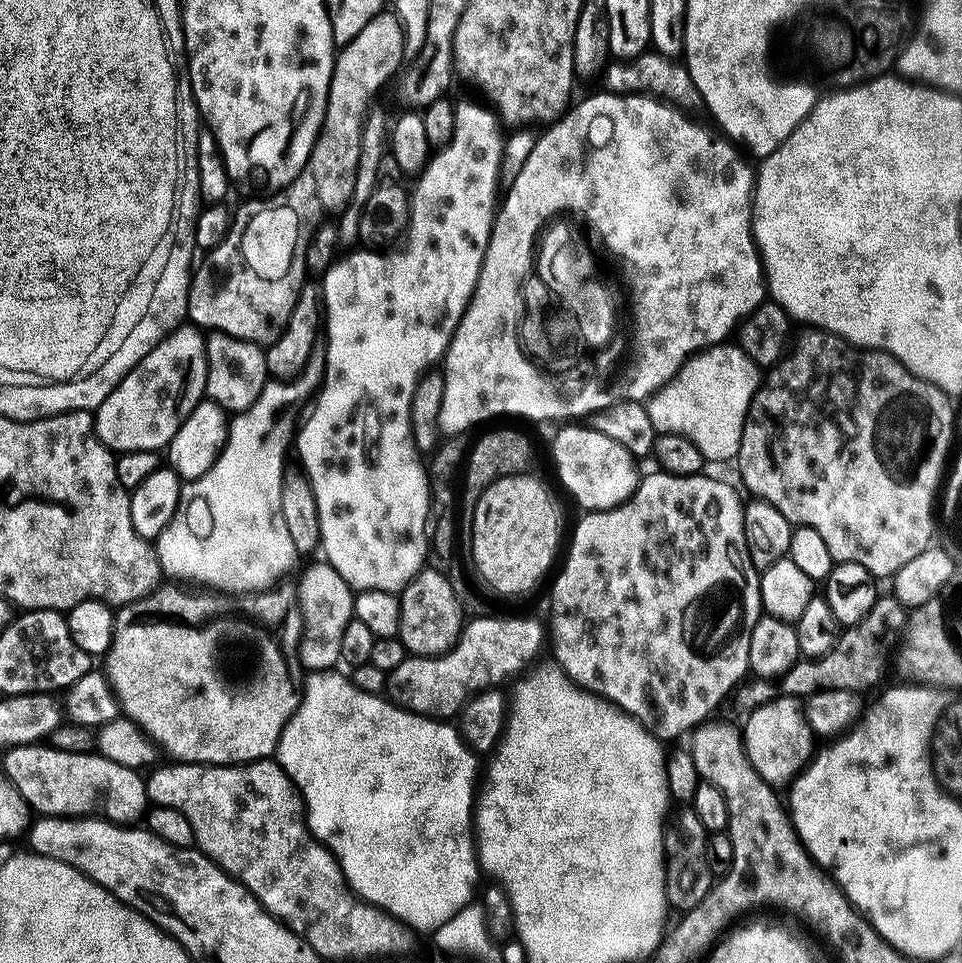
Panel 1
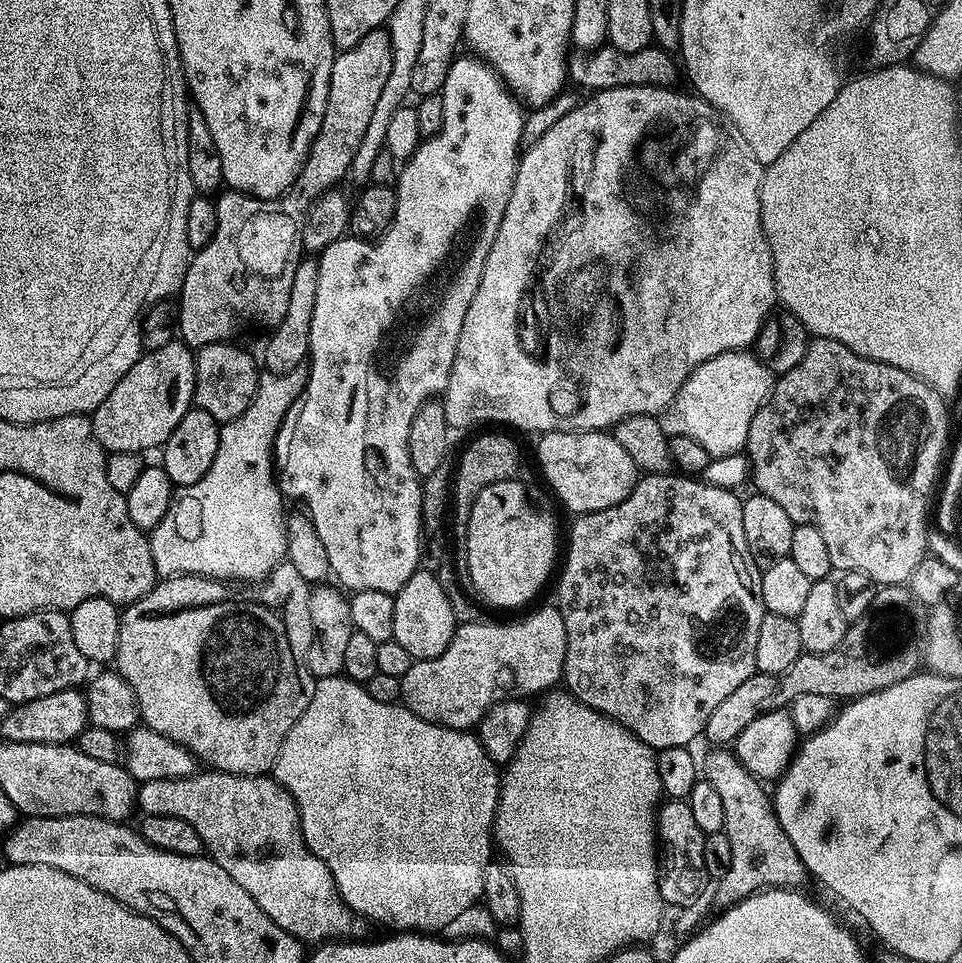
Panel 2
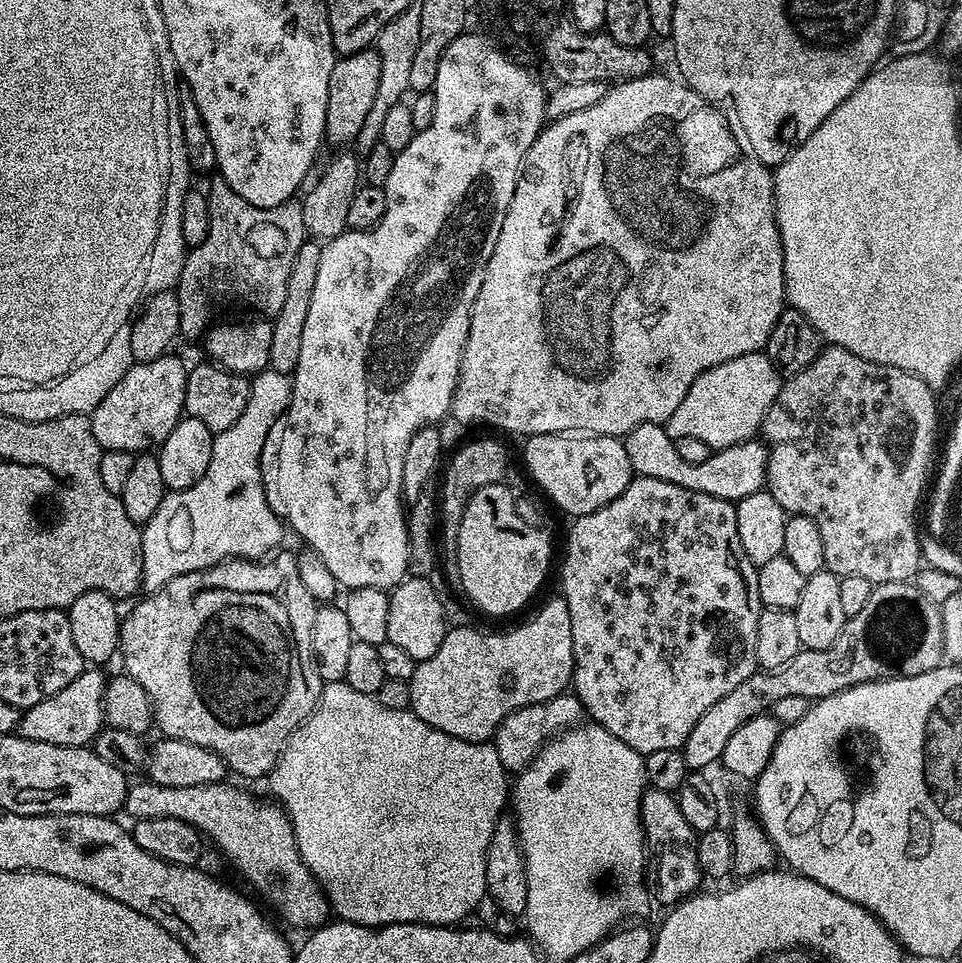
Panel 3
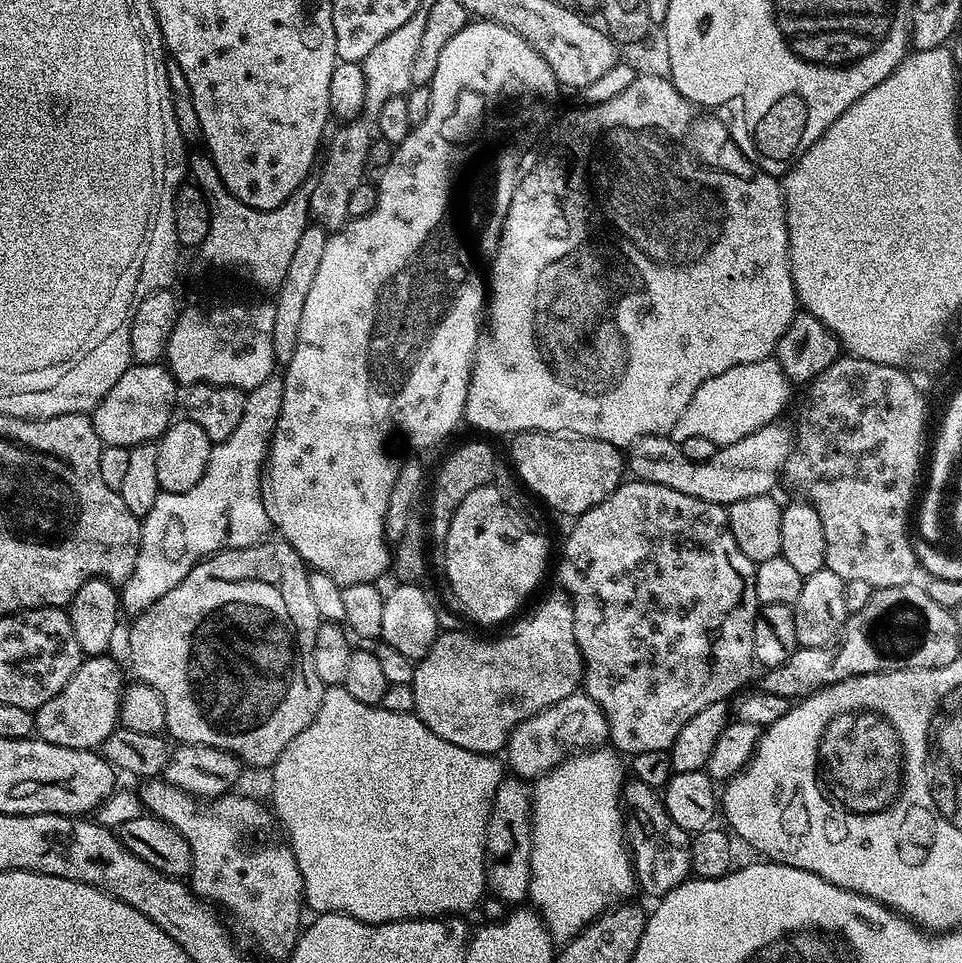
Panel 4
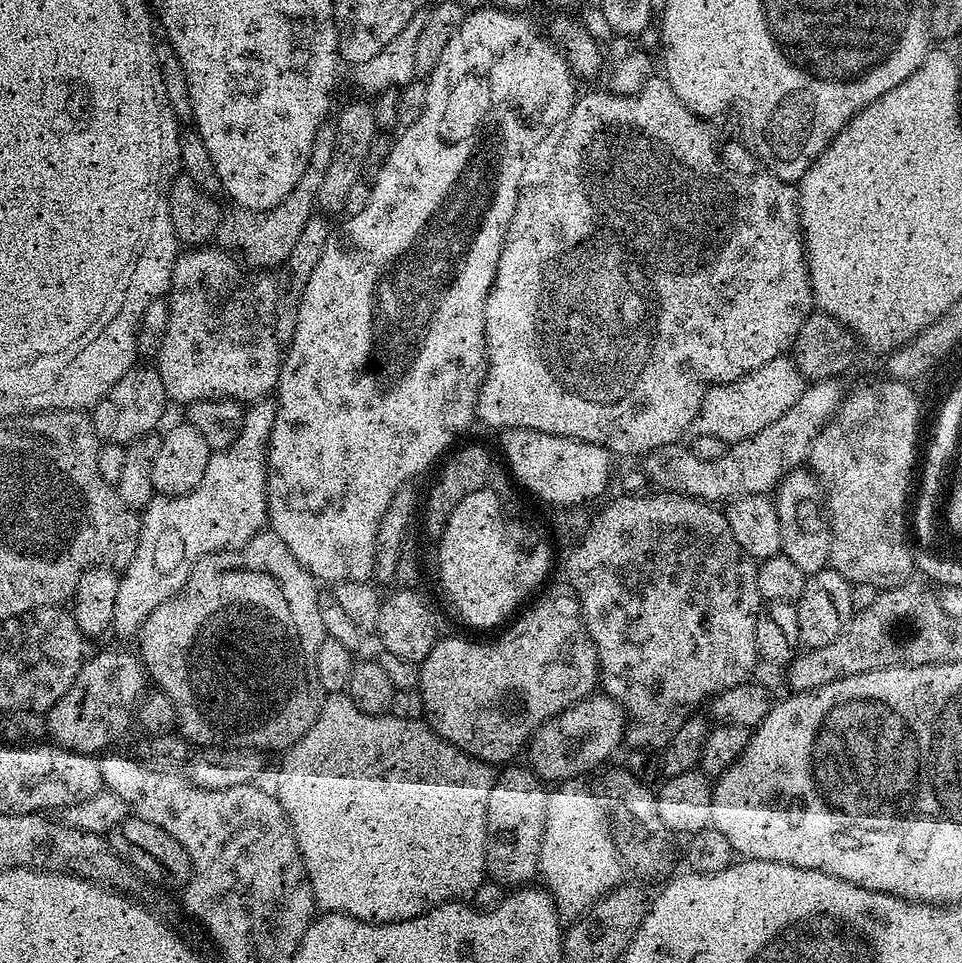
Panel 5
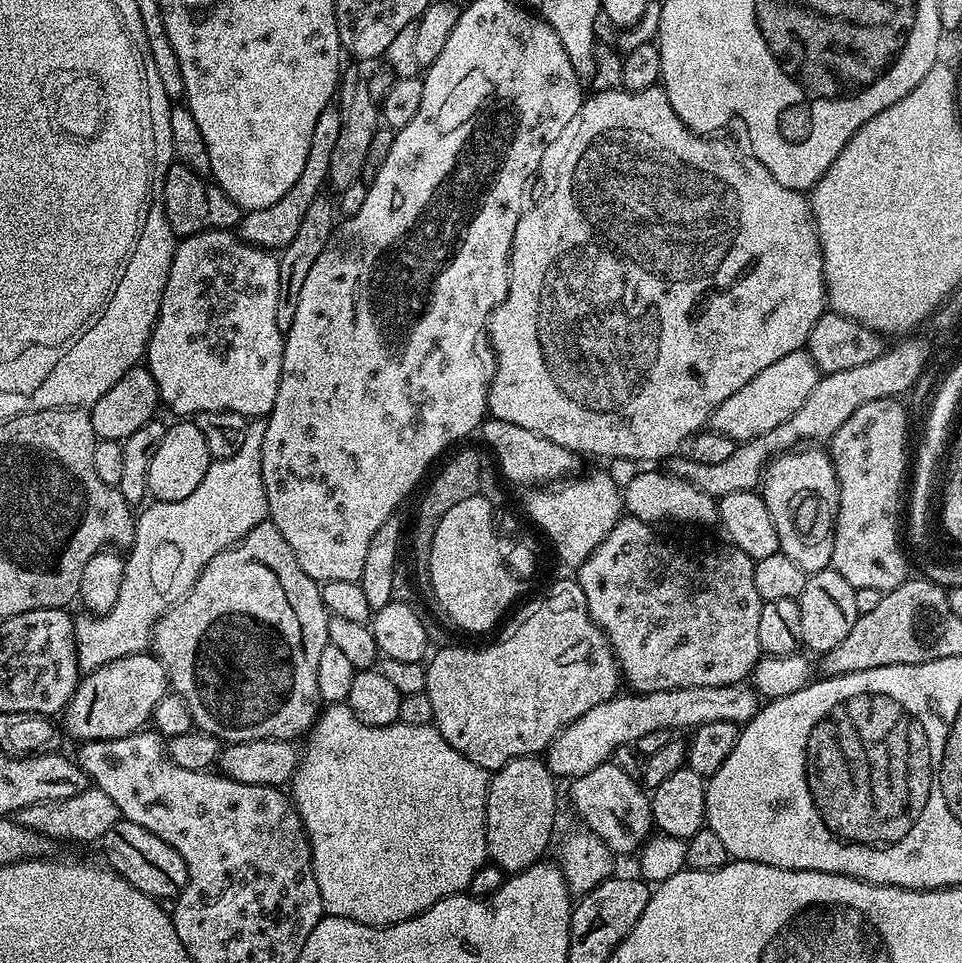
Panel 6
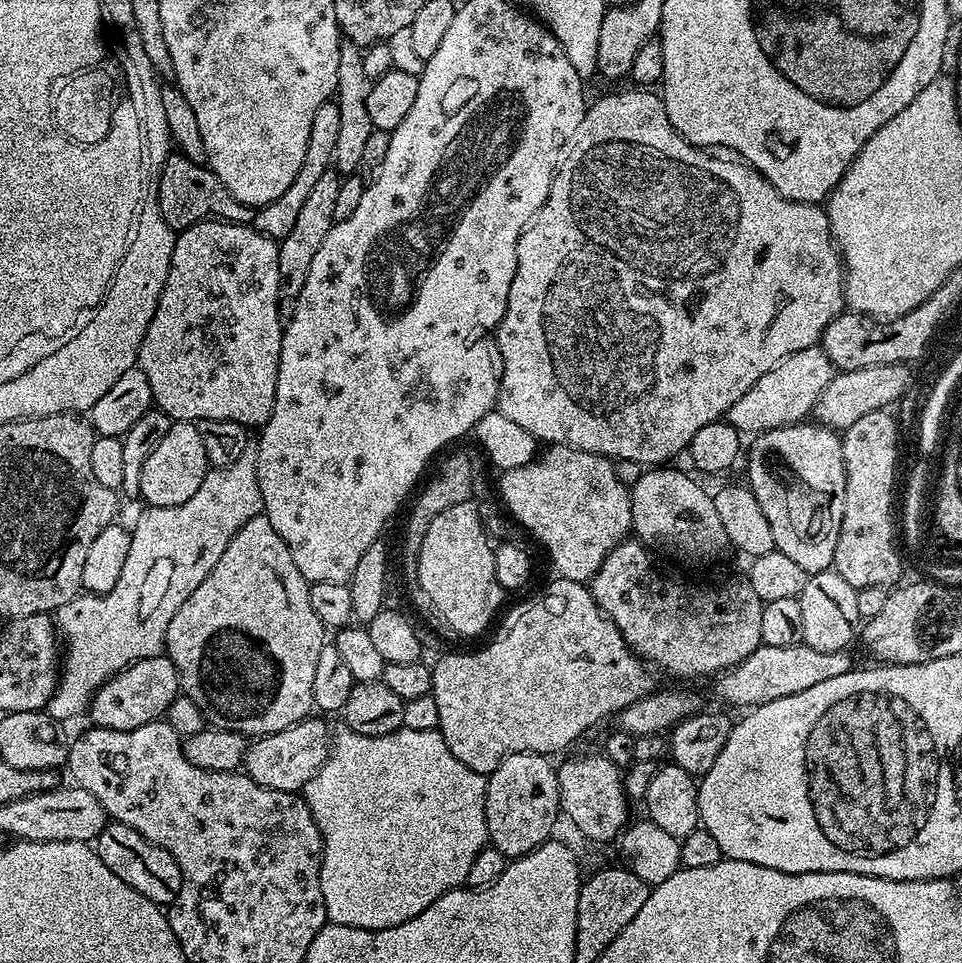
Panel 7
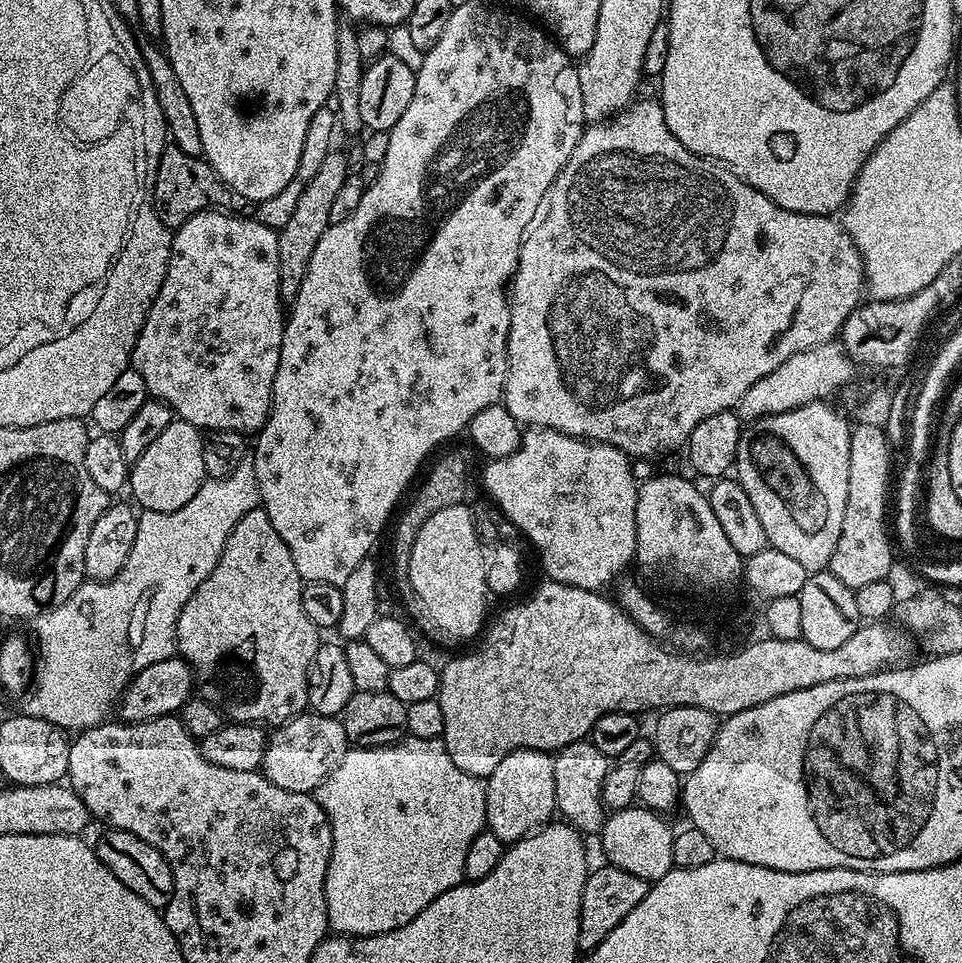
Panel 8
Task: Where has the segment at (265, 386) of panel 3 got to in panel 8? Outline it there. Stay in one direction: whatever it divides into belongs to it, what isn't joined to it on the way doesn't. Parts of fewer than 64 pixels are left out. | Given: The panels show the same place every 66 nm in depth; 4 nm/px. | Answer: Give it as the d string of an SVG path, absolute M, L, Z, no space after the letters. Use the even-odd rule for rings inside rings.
M246 458L223 480L205 479L198 494L186 506L173 512L141 511L136 522L138 534L134 546L130 546L126 566L114 578L81 584L66 602L35 617L34 648L38 659L30 691L23 697L23 715L42 718L65 730L83 730L105 723L109 719L108 711L111 708L113 711L132 677L154 662L170 659L176 652L176 623L182 606L186 606L194 590L214 570L234 526L259 504L258 482L251 459Z

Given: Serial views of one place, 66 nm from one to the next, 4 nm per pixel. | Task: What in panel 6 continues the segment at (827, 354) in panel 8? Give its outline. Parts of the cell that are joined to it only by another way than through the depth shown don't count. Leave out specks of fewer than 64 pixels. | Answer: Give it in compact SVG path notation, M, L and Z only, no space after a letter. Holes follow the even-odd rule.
M807 350L791 352L786 354L786 358L778 358L774 366L766 366L762 374L754 374L742 390L734 390L718 410L714 410L710 421L711 431L721 432L737 442L747 442L764 436L774 426L782 426L790 414L810 398L810 390L814 390L818 379L815 362L810 358Z

